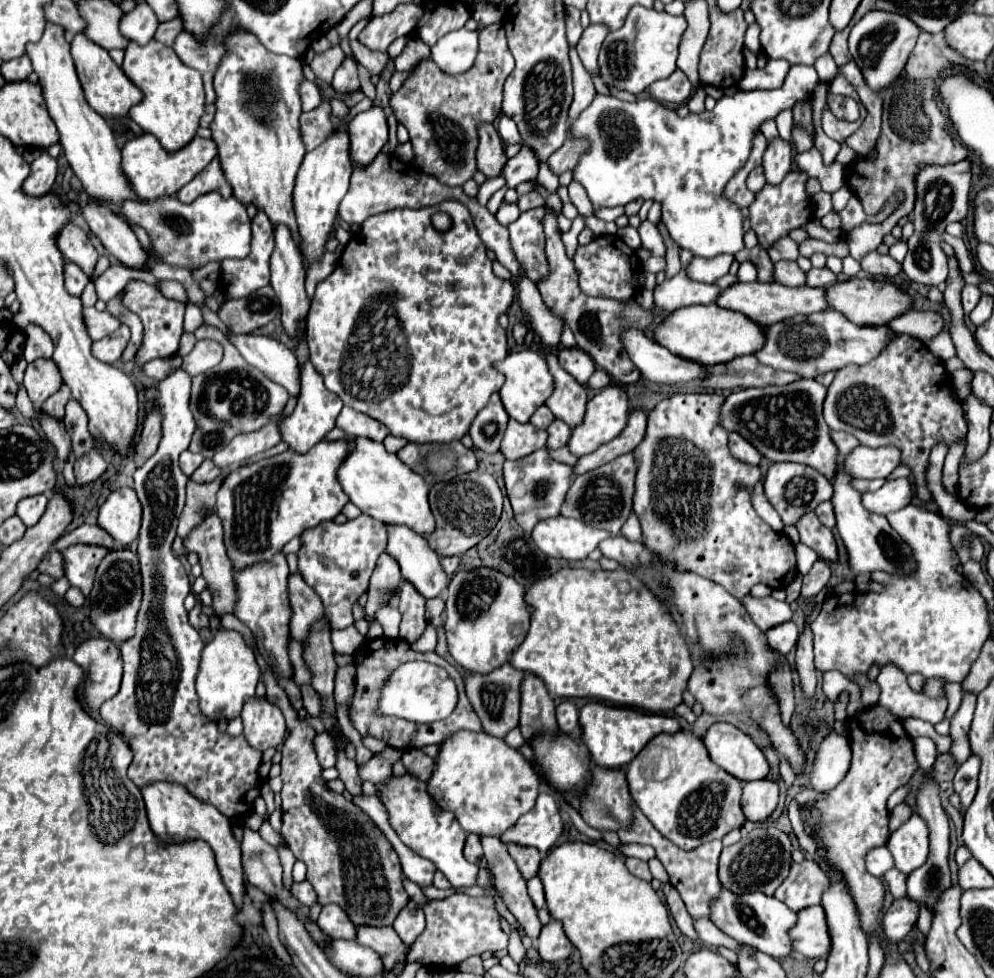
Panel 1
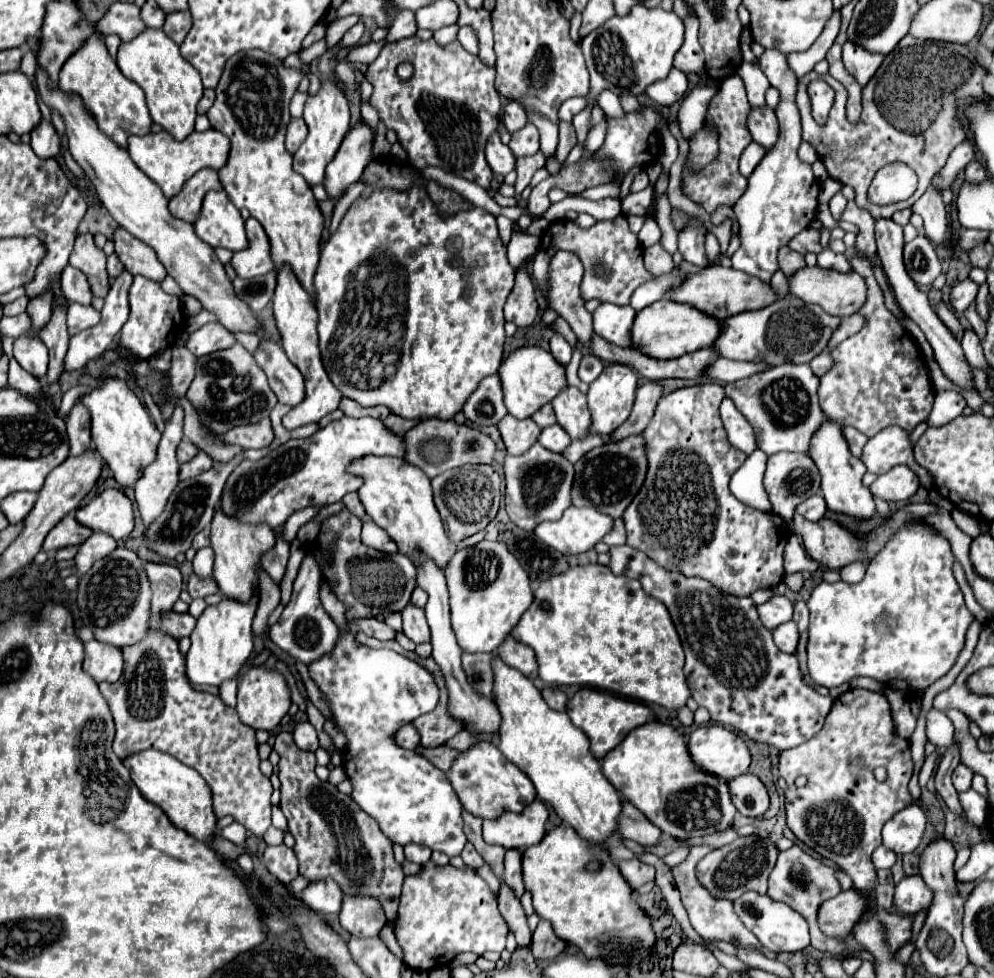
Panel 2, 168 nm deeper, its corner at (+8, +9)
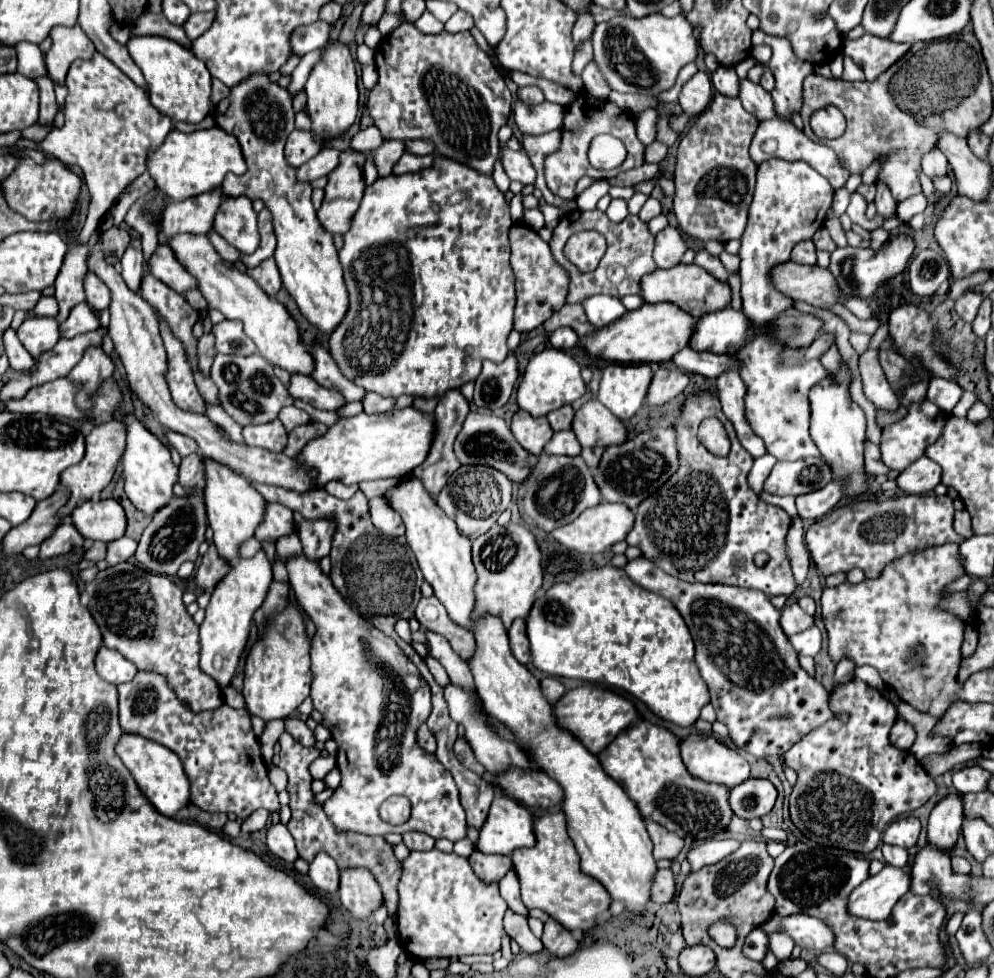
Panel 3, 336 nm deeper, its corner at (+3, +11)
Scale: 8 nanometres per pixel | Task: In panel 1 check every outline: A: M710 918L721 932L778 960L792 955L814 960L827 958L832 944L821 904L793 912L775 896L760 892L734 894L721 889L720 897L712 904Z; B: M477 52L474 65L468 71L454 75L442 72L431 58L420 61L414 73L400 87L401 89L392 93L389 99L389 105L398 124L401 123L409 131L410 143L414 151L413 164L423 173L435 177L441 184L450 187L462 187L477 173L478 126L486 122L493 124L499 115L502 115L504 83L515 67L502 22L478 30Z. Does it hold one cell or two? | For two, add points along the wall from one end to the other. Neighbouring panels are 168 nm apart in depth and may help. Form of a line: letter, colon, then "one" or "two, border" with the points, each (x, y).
A: two, border (797, 912), (796, 923), (788, 931), (794, 954)
B: one

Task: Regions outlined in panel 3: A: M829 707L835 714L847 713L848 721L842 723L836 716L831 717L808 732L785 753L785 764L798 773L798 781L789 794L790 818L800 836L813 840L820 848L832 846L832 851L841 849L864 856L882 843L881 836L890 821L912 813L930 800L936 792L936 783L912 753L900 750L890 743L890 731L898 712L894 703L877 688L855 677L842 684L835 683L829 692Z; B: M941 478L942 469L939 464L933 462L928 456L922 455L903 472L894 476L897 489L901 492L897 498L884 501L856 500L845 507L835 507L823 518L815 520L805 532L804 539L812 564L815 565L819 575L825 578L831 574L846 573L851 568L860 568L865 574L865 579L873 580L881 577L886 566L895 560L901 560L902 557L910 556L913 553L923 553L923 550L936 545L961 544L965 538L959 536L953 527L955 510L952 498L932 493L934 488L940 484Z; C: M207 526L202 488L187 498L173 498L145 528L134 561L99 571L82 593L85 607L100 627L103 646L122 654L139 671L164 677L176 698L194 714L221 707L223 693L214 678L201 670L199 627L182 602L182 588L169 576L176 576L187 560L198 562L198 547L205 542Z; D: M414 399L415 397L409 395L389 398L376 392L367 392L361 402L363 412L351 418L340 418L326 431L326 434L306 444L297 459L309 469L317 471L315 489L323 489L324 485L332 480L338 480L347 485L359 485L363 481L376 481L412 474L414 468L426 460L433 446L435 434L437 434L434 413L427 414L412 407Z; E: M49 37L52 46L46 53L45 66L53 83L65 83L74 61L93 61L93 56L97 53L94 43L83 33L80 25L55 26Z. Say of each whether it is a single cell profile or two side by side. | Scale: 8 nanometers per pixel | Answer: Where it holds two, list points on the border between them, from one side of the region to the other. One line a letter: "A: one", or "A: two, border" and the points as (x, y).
A: one
B: two, border (901, 492), (911, 494), (931, 492)
C: two, border (134, 561), (143, 569), (168, 576)
D: two, border (410, 406), (376, 413), (363, 412)
E: one

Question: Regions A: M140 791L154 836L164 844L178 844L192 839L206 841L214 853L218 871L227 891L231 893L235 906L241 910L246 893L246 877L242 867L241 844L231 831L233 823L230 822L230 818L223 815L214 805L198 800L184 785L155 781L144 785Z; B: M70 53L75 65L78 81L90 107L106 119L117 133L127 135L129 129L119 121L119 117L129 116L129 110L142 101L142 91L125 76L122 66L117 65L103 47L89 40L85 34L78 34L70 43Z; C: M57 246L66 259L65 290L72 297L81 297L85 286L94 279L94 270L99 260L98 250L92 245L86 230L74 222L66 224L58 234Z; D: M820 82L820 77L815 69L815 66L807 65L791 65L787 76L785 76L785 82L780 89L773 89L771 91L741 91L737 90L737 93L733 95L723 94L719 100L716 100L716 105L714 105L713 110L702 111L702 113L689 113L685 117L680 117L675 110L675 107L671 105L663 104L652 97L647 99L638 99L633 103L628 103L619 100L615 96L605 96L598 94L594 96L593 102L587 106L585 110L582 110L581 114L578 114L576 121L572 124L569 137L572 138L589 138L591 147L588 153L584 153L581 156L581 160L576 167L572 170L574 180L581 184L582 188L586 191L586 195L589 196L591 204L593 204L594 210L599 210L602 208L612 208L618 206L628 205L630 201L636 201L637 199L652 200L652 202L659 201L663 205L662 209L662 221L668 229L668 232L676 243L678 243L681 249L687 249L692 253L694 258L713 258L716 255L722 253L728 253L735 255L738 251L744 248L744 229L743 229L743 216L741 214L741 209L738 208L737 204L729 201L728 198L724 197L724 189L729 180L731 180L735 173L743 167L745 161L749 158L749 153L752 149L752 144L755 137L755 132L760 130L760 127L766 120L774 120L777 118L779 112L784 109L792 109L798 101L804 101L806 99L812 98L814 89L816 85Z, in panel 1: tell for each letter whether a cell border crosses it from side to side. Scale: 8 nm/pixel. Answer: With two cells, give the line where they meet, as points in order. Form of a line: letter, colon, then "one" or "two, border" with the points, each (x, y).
A: one
B: one
C: two, border (66, 262), (71, 261), (76, 264), (92, 279)
D: one

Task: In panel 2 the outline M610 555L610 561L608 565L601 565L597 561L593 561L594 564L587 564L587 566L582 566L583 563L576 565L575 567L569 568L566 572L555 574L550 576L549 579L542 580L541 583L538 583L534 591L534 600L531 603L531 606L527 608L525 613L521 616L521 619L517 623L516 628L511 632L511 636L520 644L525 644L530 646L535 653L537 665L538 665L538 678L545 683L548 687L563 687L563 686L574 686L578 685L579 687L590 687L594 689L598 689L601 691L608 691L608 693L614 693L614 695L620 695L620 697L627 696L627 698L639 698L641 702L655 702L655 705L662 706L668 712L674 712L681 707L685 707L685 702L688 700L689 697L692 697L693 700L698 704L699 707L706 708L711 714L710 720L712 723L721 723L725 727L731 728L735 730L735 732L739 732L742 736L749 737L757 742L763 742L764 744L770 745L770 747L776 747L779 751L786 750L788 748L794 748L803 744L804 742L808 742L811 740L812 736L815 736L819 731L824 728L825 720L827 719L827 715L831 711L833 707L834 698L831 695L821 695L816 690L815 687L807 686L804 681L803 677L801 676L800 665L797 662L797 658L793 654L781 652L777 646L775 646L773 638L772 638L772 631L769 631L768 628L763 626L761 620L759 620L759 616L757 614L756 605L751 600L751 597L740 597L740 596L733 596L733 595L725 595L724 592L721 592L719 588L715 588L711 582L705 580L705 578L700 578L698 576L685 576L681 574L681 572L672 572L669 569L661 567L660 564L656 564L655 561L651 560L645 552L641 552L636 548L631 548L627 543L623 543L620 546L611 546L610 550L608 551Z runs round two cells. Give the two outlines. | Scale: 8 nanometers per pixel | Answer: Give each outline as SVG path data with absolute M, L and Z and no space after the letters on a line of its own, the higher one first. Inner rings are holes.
M627 543L611 546L608 553L608 566L611 571L639 581L647 594L661 600L667 607L684 648L687 687L698 706L709 711L712 723L721 723L742 736L763 742L770 747L774 746L779 751L808 742L824 728L834 698L831 695L821 695L815 687L804 683L797 658L793 654L781 652L775 646L772 631L765 628L759 620L756 605L751 597L725 595L705 578L669 571L656 564L645 552L631 548Z
M597 561L594 564L587 564L582 566L583 563L569 568L566 572L550 576L549 579L542 580L538 583L534 591L534 600L531 606L527 608L521 619L517 623L516 628L511 632L511 636L520 644L530 646L535 653L538 665L538 678L545 683L548 687L563 687L574 686L590 687L601 691L608 691L620 697L627 696L627 698L639 698L641 702L655 702L655 705L662 706L668 712L674 712L681 707L685 707L685 702L691 697L691 691L687 687L684 663L685 655L684 648L682 648L681 641L677 635L675 625L672 622L671 615L669 614L665 604L661 600L657 600L645 592L639 581L629 579L622 574L615 574L608 565L601 565Z

